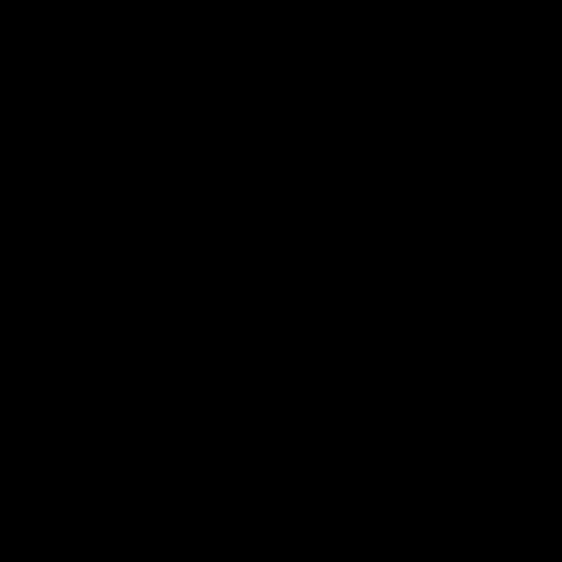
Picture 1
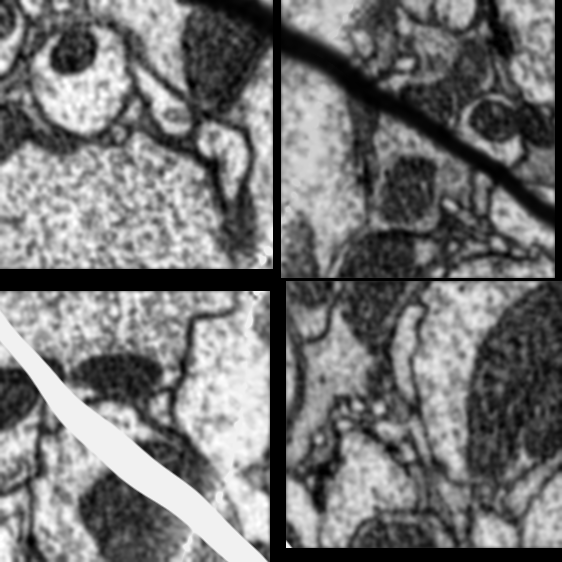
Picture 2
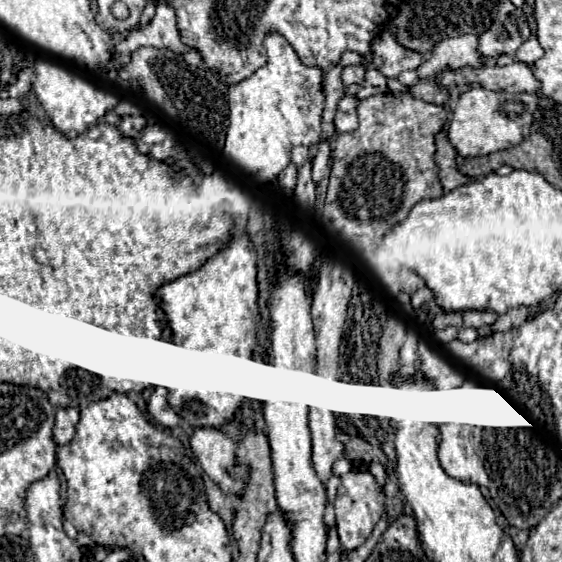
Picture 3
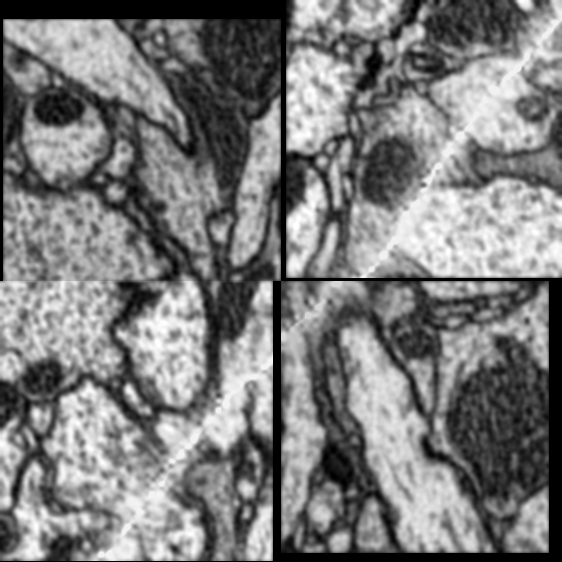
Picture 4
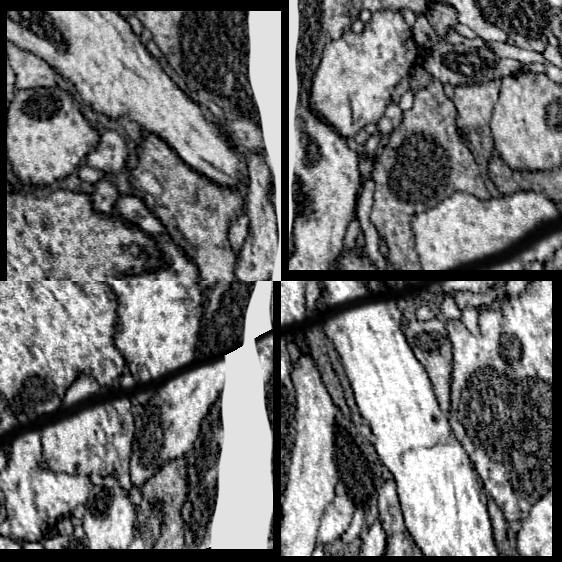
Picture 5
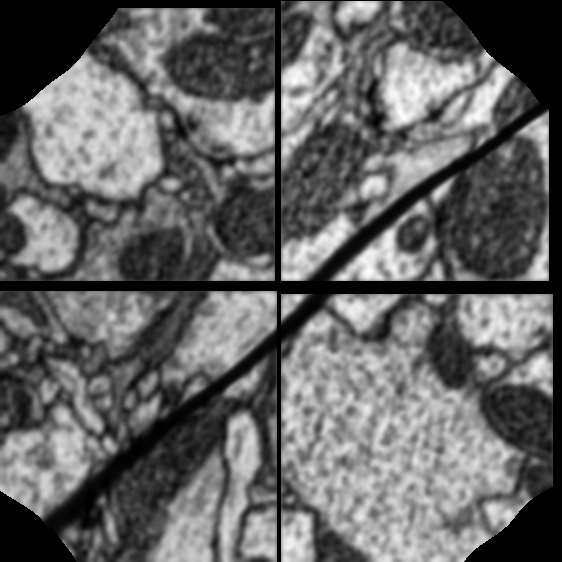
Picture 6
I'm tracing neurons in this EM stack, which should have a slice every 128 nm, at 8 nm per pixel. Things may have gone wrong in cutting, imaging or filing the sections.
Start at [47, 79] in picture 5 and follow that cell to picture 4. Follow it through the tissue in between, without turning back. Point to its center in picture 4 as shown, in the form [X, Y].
[31, 76]

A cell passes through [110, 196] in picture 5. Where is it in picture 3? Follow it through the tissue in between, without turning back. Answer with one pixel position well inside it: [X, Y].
[130, 127]

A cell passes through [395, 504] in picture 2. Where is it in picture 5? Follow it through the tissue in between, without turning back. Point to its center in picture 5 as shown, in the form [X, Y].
[336, 522]

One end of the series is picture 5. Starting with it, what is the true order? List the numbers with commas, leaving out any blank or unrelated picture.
5, 4, 3, 6, 2

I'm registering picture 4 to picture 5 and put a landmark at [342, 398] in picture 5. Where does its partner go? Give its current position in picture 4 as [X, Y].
[335, 408]

